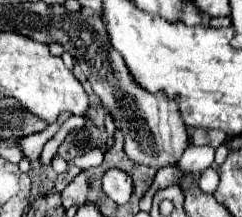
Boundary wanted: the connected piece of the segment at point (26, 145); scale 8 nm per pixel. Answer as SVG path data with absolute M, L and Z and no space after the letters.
M63 112L55 123L48 125L48 128L45 128L41 132L19 138L16 140L16 145L21 149L27 159L30 161L38 160L47 141L59 131L62 124L71 116L71 113Z

